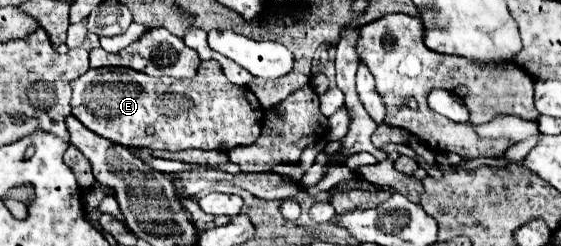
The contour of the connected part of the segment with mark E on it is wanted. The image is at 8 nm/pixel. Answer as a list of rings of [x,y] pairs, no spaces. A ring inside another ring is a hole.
[[[202,61],[198,75],[194,79],[174,79],[174,77],[150,77],[134,69],[90,69],[72,83],[72,115],[94,133],[104,139],[116,141],[126,147],[148,147],[148,149],[204,149],[226,153],[234,147],[252,145],[264,123],[264,107],[258,103],[254,93],[246,87],[228,83],[226,75],[216,61]],[[152,127],[154,133],[148,135],[146,129]]]

